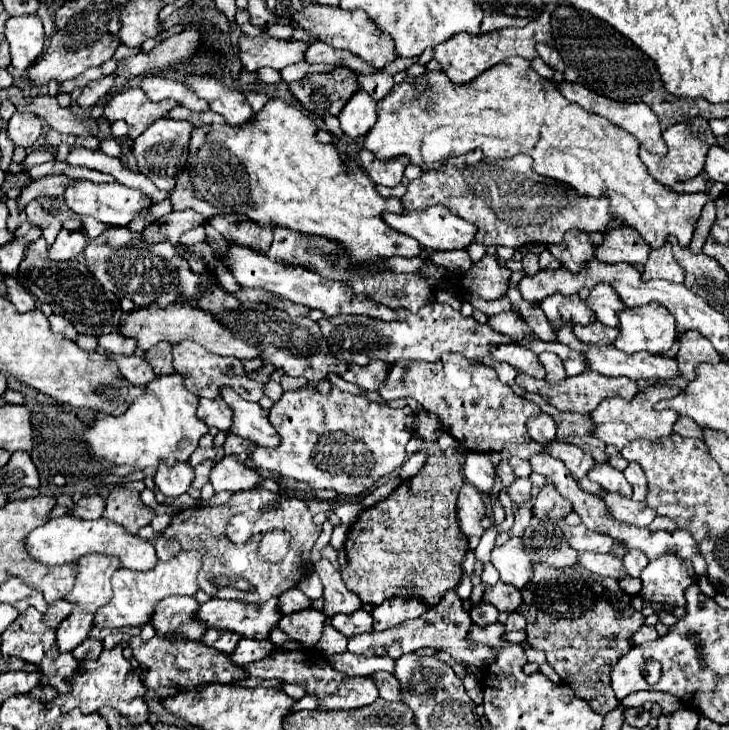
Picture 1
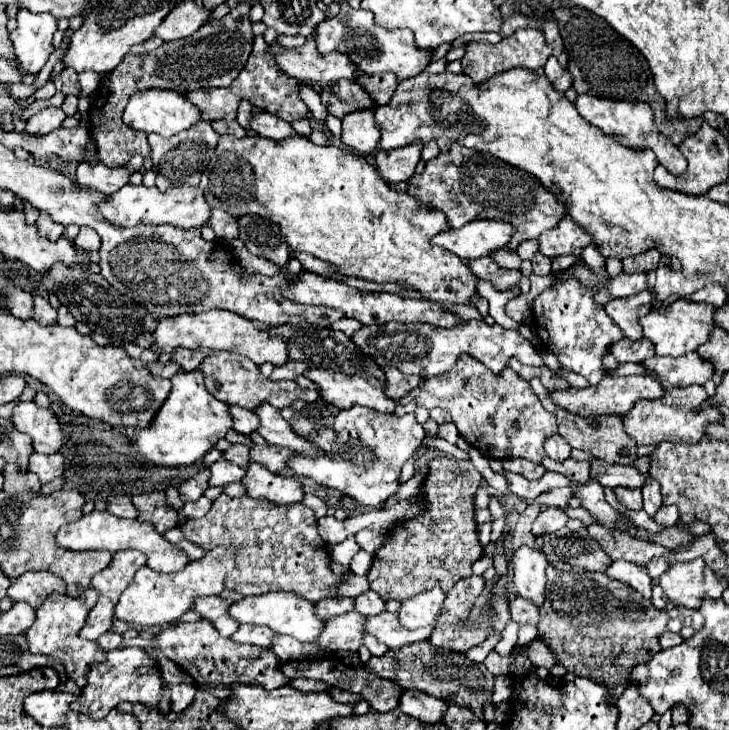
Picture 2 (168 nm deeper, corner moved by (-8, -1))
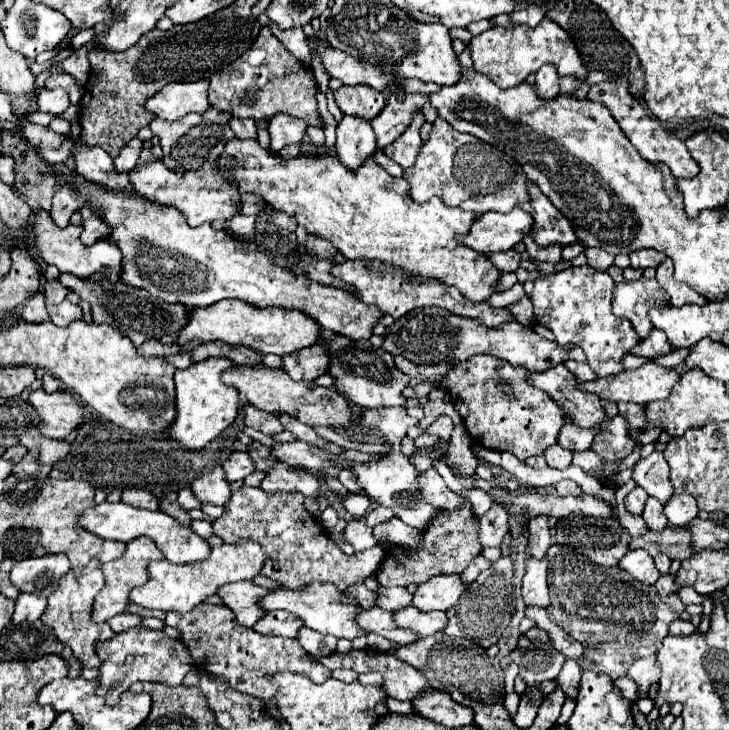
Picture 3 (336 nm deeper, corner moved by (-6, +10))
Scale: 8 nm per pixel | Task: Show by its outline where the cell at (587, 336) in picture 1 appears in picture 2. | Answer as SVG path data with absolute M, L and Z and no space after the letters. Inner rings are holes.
M622 339L616 345L612 345L612 355L620 361L632 361L632 363L642 363L644 359L650 359L652 355L656 355L652 351L652 343L648 343L648 339L642 341L632 341L632 339Z

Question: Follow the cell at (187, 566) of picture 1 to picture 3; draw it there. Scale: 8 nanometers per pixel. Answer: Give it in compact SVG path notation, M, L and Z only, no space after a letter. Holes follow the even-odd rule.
M244 542L244 544L222 544L210 550L210 556L192 564L172 564L166 560L152 560L148 564L148 582L130 590L130 602L148 608L148 610L174 610L174 612L190 612L196 604L202 604L208 596L216 594L216 590L224 584L250 580L260 574L260 568L266 560L266 554L260 544Z

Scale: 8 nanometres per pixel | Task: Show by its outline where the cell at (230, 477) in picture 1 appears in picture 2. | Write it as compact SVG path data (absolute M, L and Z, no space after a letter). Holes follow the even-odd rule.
M250 463L242 483L246 485L250 497L266 499L276 505L300 503L304 499L304 489L298 479L270 473L266 467L260 467L258 463Z

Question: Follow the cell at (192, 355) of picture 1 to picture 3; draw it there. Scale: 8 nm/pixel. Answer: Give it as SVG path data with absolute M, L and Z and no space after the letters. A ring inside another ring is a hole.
M264 364L232 366L230 370L222 372L222 382L226 386L236 388L240 392L240 396L246 398L248 404L252 404L264 412L272 412L272 414L286 412L308 426L316 424L316 426L330 426L330 428L332 426L350 428L350 422L352 422L350 402L340 392L336 392L334 388L316 386L312 382L296 382L280 368L268 368Z

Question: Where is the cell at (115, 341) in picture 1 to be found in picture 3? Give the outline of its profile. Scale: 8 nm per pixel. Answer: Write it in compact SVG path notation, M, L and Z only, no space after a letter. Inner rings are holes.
M146 340L144 344L140 344L136 348L142 356L168 356L168 354L176 354L178 352L178 344L170 344L164 346L158 340Z

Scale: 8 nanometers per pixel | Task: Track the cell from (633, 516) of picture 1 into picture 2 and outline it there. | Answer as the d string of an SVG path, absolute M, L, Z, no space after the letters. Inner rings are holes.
M674 505L662 507L662 509L656 513L654 521L660 523L660 525L664 525L664 527L672 527L672 525L676 525L676 523L680 521L680 513L678 513L678 509L676 509Z

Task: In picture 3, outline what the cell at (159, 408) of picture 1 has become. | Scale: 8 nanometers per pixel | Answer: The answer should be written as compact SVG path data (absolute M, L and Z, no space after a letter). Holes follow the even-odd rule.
M206 358L200 362L194 362L186 370L176 370L174 382L176 382L176 418L166 428L166 434L182 444L186 450L200 450L210 440L214 440L220 432L224 432L238 414L238 392L234 388L228 388L222 384L220 374L222 370L232 368L234 364L230 360L222 358Z

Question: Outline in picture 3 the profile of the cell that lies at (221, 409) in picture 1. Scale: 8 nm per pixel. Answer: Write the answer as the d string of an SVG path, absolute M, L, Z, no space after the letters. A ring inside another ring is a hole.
M250 404L242 406L242 412L244 412L244 424L254 430L260 430L264 434L274 434L274 432L284 430L280 420L276 416L272 416L270 412L262 412Z

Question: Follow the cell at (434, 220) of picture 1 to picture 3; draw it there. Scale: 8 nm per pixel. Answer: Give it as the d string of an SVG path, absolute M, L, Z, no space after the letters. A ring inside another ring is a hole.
M514 206L506 214L490 210L478 216L468 234L458 236L458 242L482 254L502 252L516 246L532 230L532 224L532 216L520 206Z

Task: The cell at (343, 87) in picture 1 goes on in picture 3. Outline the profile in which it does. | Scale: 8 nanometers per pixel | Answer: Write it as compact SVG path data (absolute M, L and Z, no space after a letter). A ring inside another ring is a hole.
M366 84L342 86L342 88L334 90L334 98L336 98L338 108L344 114L364 116L366 120L372 120L382 110L382 106L386 104L384 94L366 86Z

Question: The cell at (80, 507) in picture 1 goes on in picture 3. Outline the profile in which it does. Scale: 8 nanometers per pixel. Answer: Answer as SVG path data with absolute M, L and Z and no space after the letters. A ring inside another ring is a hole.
M126 488L122 492L122 502L136 506L136 508L146 508L146 510L158 510L158 498L142 488Z

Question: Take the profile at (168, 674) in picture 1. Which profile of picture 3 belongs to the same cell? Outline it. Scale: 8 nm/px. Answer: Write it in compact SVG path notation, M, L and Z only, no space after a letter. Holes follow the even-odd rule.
M198 604L194 610L186 612L186 616L178 616L178 612L168 612L166 624L180 630L180 640L186 644L200 672L212 674L216 678L224 678L224 682L244 694L256 696L260 700L270 700L276 692L274 684L266 680L266 674L278 672L300 672L308 676L312 682L324 682L330 678L330 670L322 668L322 664L314 664L308 652L302 652L298 640L282 638L282 636L262 636L252 628L238 626L234 614L226 606L210 606Z

